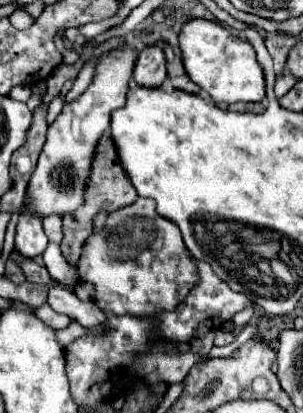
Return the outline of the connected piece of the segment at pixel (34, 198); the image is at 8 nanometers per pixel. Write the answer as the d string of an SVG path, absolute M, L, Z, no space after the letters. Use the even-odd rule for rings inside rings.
M119 47L101 55L95 69L95 79L87 87L87 91L75 101L63 103L63 111L47 129L47 141L39 155L35 175L31 175L29 179L27 205L21 209L23 215L33 215L43 221L49 215L63 217L83 205L87 175L91 175L95 147L101 135L109 129L111 111L125 105L125 93L129 89L135 59L137 53L129 47Z

